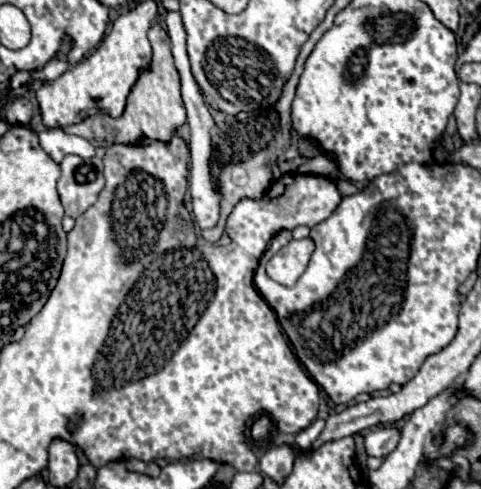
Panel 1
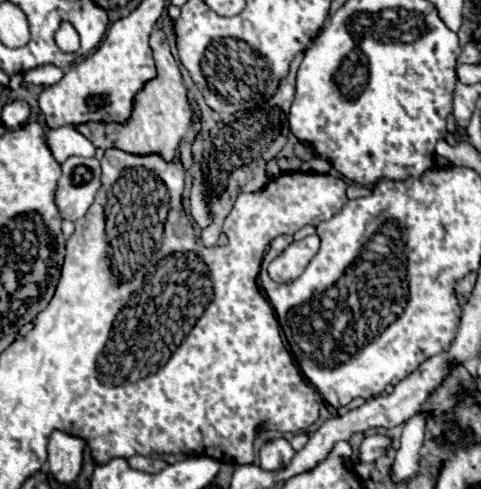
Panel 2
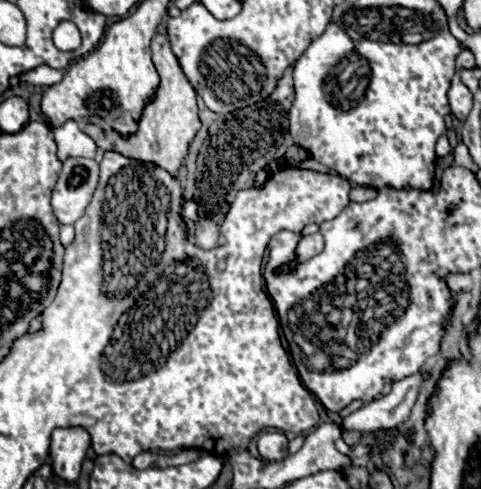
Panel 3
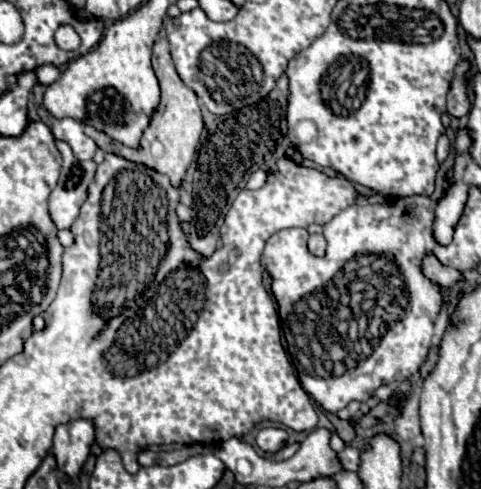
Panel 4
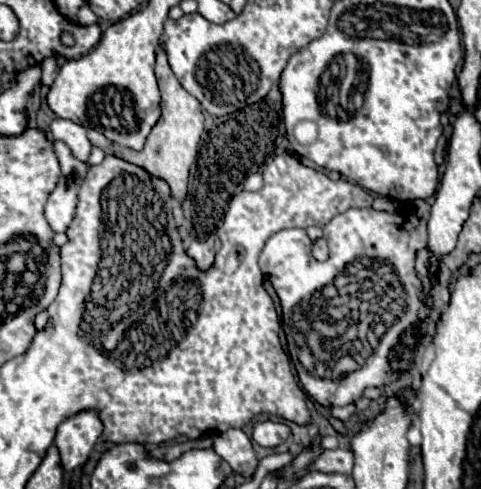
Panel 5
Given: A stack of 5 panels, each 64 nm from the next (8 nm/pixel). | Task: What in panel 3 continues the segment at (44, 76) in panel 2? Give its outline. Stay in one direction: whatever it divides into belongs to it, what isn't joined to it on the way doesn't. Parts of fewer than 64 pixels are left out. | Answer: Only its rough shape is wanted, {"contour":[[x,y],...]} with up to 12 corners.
{"contour":[[38,66],[20,76],[34,86],[52,86],[62,80],[62,72]]}

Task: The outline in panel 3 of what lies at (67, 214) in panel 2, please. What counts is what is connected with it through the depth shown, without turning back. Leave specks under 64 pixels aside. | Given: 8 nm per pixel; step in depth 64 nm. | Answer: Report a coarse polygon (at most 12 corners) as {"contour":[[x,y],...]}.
{"contour":[[68,158],[52,192],[60,224],[74,224],[98,186],[92,158]]}

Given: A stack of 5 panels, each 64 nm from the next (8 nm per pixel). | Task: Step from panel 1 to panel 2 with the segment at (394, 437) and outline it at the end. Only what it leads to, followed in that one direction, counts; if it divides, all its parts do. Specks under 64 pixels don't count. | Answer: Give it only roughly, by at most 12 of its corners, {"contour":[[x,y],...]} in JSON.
{"contour":[[384,434],[366,436],[360,460],[372,462],[386,454],[392,440]]}

